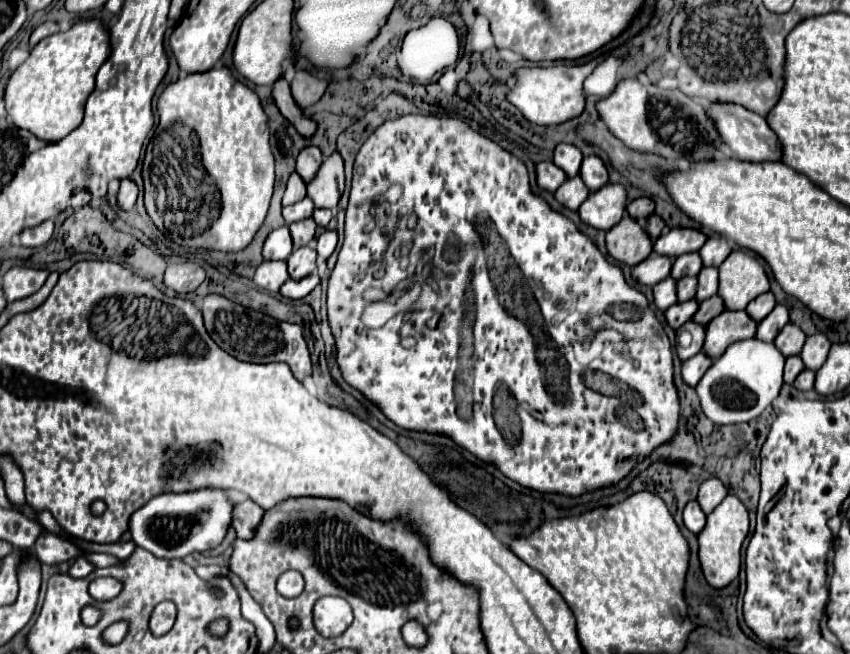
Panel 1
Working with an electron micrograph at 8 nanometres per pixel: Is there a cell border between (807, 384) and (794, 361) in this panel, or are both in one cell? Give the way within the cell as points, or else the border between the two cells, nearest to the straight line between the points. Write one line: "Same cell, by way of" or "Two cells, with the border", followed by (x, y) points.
Two cells, with the border (792, 386), (793, 382), (795, 381), (795, 378), (797, 378), (797, 376), (799, 376), (799, 374), (805, 369)

